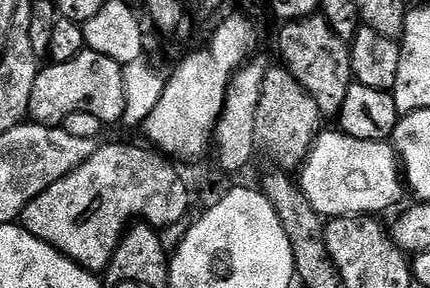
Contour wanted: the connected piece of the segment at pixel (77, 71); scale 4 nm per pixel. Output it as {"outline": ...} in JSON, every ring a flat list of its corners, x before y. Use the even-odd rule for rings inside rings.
{"outline":[[86,47,75,59,67,59,67,63,58,61,46,64,38,72,35,87,31,87,31,103,29,117,38,125,61,125,67,115,75,115,75,111,87,111,87,115,95,115,106,126,124,122,127,107,127,91,123,87,125,70,115,59,107,59,107,55,99,55,95,50]]}

